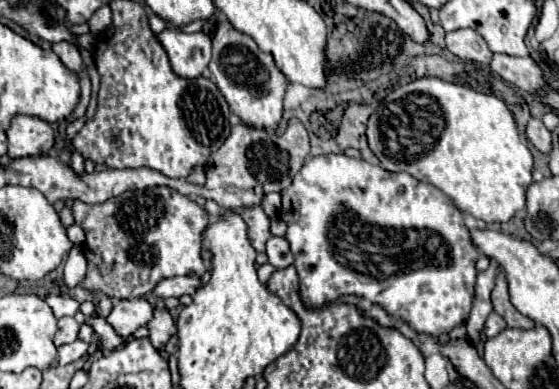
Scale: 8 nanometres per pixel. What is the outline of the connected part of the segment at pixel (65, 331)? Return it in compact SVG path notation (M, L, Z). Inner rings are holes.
M71 316L59 318L59 330L57 330L57 334L55 334L55 346L69 344L69 342L77 340L79 328L81 328L81 324L79 324L75 318L71 318Z

